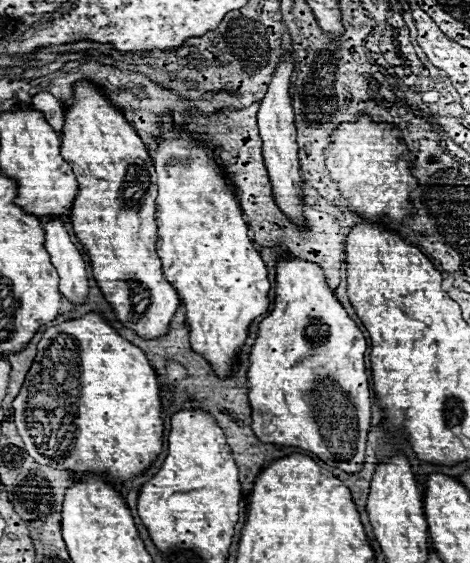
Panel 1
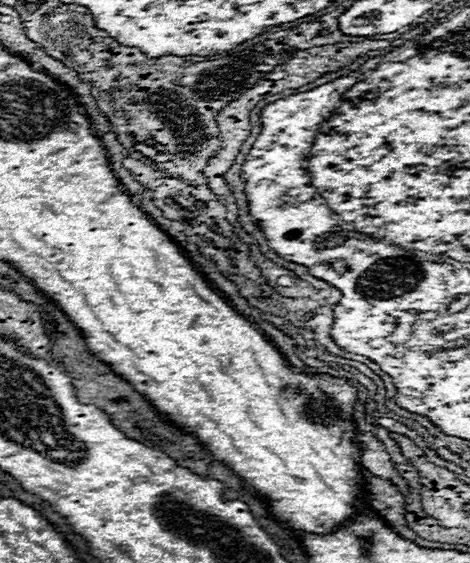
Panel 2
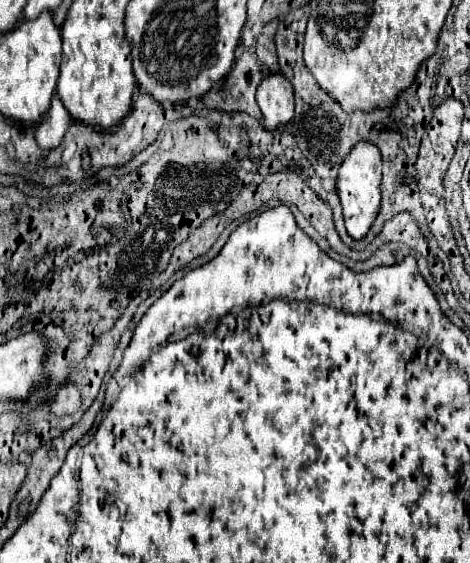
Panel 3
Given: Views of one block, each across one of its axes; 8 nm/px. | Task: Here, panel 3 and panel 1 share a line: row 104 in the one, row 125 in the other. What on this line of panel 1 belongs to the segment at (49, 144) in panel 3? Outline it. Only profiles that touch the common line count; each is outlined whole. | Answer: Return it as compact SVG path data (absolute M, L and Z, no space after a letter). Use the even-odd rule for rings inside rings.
M40 92L36 96L32 96L30 106L38 112L44 114L46 122L60 134L62 126L64 126L64 106L60 104L60 100L56 100L52 94L48 92Z

